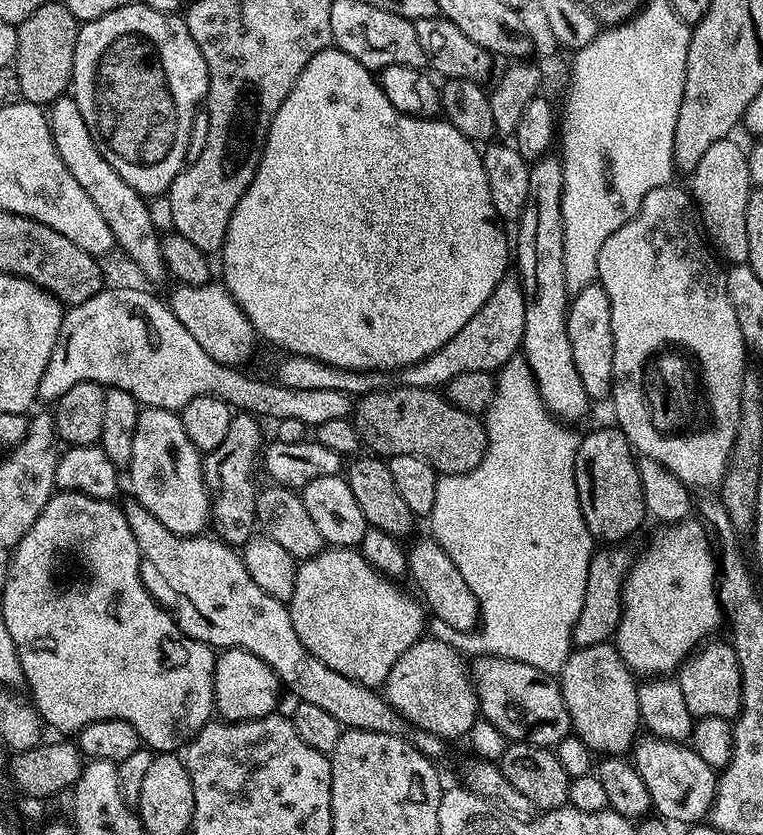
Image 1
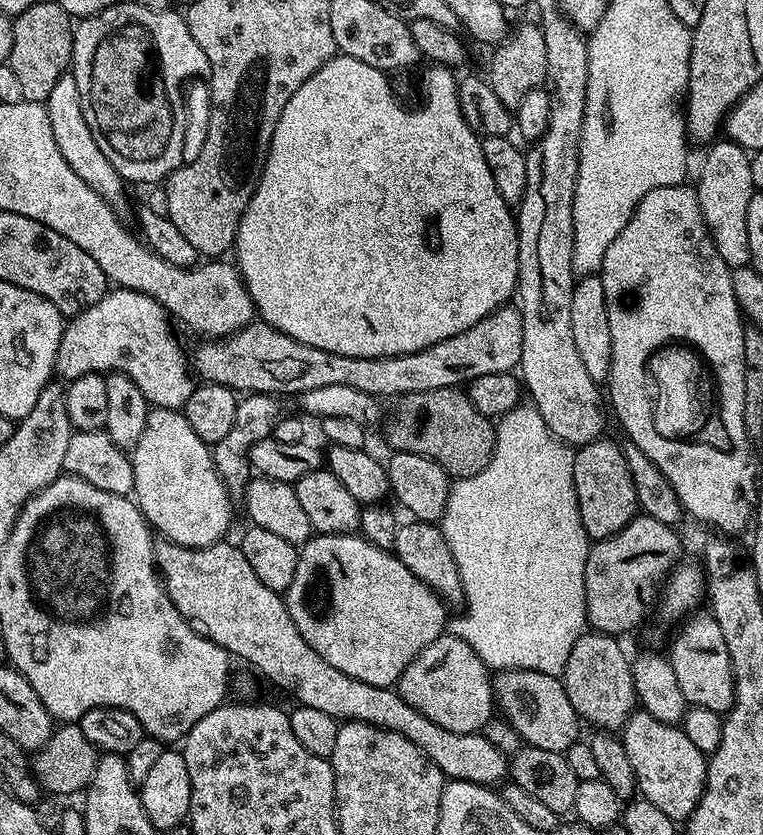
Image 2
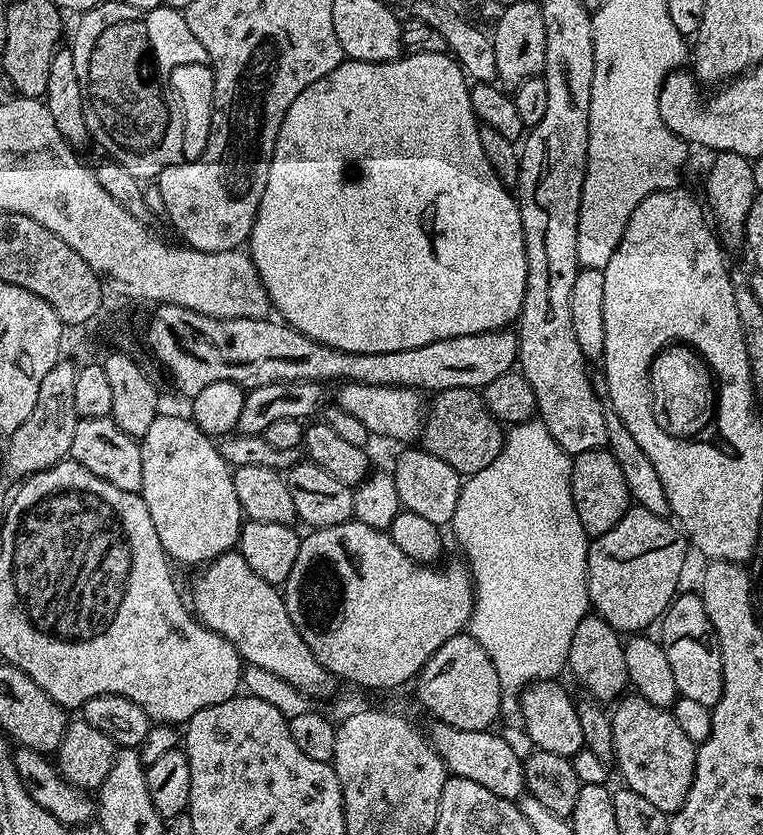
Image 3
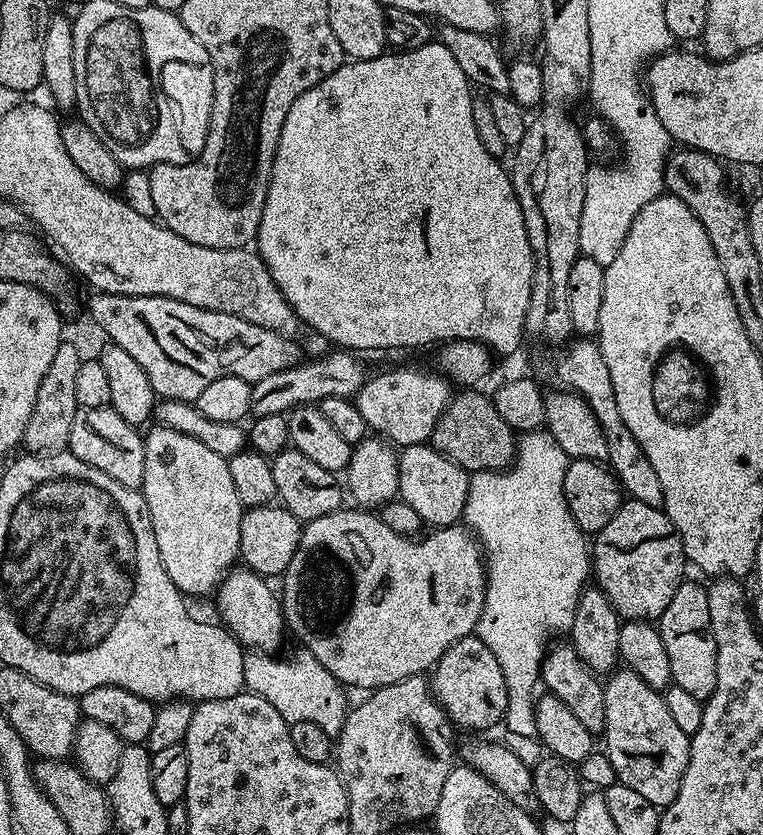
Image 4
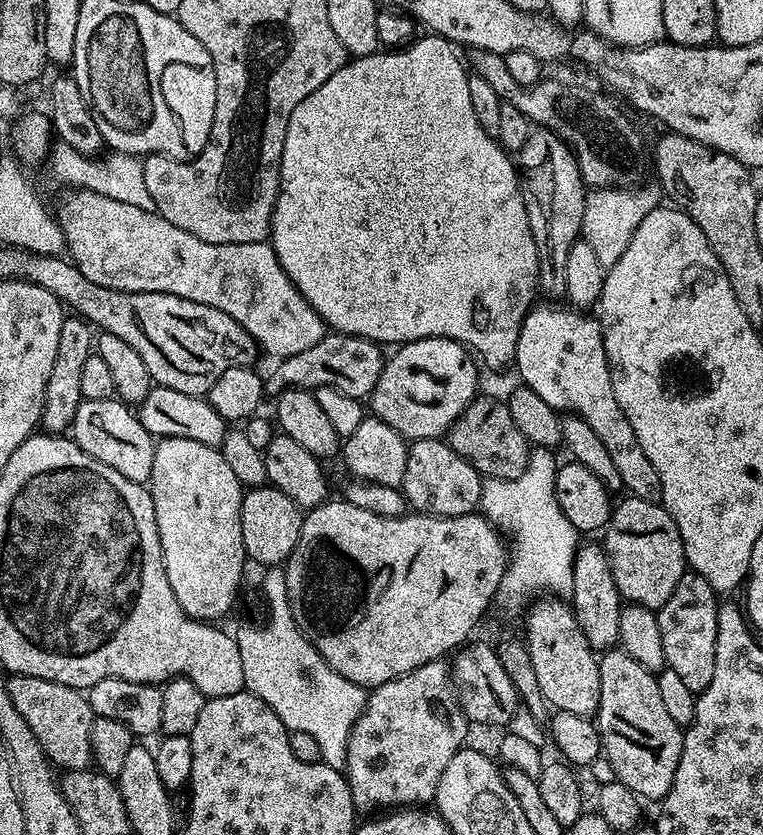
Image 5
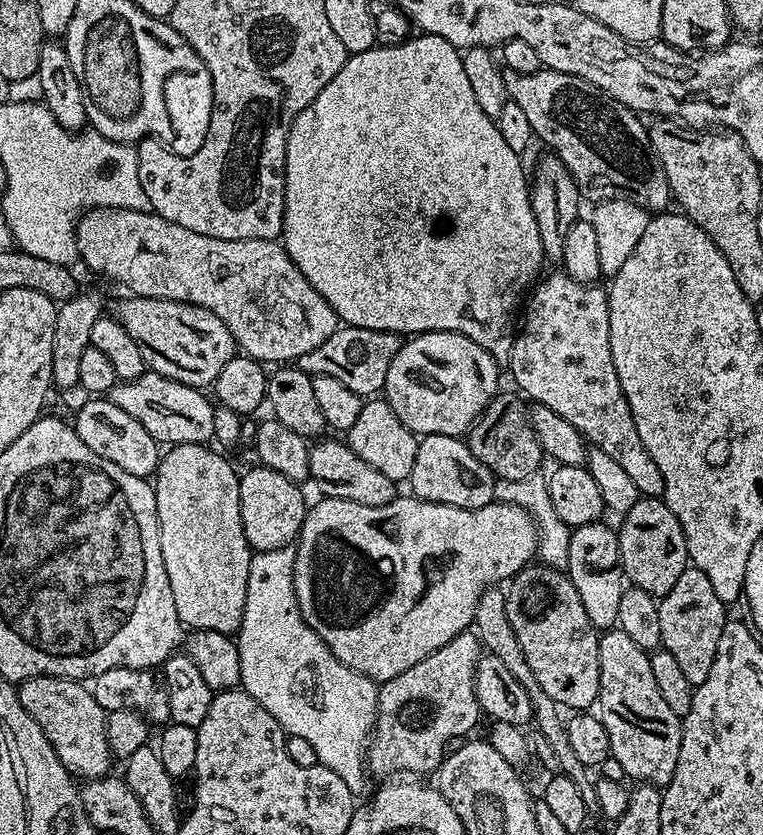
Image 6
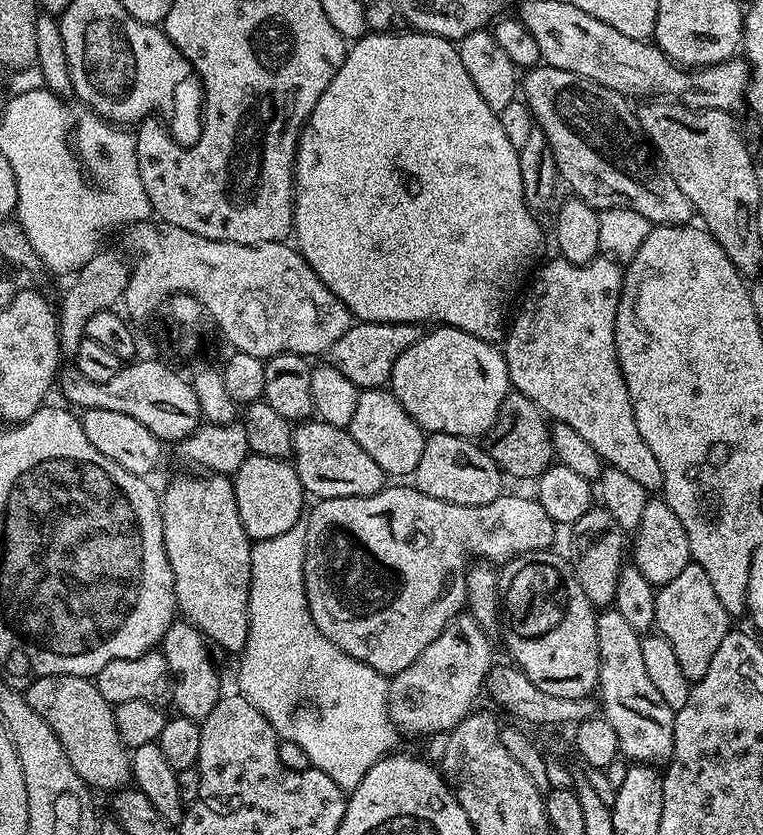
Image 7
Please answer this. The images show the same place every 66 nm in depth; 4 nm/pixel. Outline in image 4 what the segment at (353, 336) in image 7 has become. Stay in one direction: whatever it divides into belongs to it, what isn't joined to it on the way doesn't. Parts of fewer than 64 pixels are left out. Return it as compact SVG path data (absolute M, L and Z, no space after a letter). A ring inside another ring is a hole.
M328 350L321 360L308 360L294 365L286 370L278 370L258 383L252 385L253 417L266 414L285 414L302 404L319 405L321 400L331 396L355 397L356 391L364 385L366 371L359 355L351 350ZM308 360L308 361L307 361Z

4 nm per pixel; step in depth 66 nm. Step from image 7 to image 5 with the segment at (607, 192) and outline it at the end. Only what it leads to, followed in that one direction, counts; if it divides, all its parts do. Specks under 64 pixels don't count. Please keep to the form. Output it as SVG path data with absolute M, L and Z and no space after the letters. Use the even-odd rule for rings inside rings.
M481 48L475 49L471 56L471 71L486 78L501 102L518 106L518 110L522 110L522 114L526 114L526 118L533 125L546 128L565 140L576 154L580 177L589 189L631 190L645 183L644 175L647 172L649 175L650 160L649 157L648 160L644 157L644 140L627 114L619 108L621 105L611 95L603 91L595 92L592 88L583 88L580 84L563 84L560 80L548 78L541 78L538 83L525 86L514 82L504 57Z

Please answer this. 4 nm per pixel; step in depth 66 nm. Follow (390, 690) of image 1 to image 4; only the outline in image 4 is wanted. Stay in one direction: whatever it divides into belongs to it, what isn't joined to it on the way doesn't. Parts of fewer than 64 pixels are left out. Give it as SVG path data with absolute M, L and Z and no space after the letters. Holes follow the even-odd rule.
M473 634L454 642L446 654L437 662L430 672L432 695L444 707L444 712L453 725L464 728L492 728L499 725L506 714L508 694L506 678L502 678L502 666L498 666L498 658Z

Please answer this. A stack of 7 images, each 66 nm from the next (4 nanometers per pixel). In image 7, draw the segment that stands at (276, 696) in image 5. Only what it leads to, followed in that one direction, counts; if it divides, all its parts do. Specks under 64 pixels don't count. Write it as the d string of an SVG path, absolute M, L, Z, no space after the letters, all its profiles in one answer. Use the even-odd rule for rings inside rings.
M307 523L295 524L278 538L257 540L252 545L252 581L248 599L248 641L239 653L239 695L245 696L274 726L281 740L298 742L312 767L322 770L350 794L366 778L370 766L393 751L398 729L388 717L388 680L378 670L350 658L314 626L304 589L304 551Z

